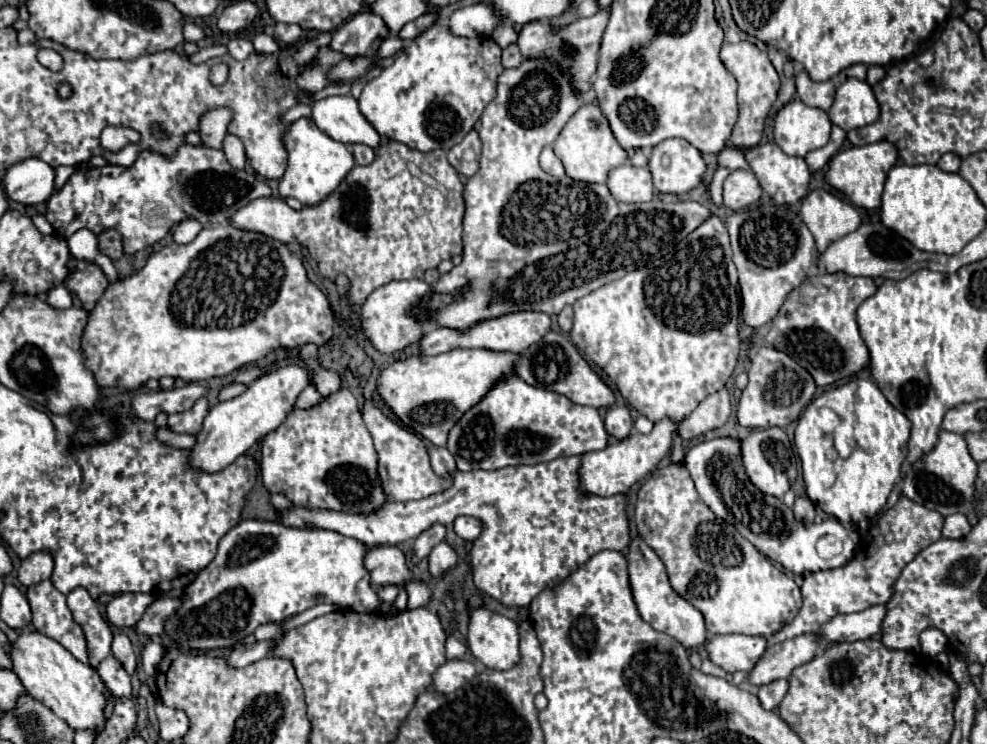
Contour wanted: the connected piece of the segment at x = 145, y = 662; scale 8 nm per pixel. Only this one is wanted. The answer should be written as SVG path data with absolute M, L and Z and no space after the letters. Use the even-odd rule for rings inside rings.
M146 643L144 651L142 651L142 669L146 675L154 675L160 661L162 661L162 655L164 655L164 647L160 643Z

